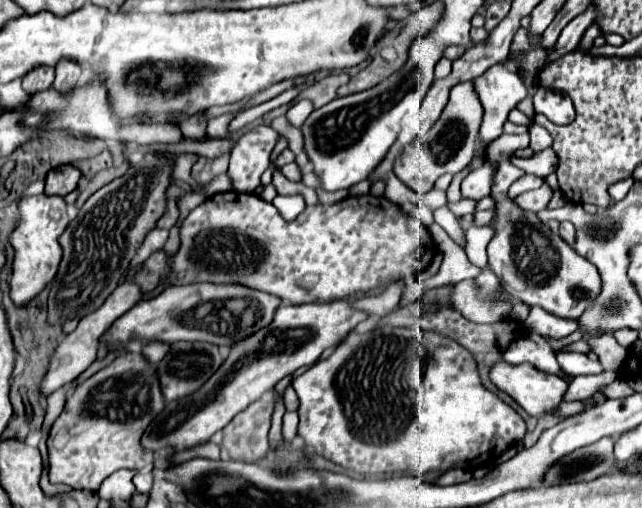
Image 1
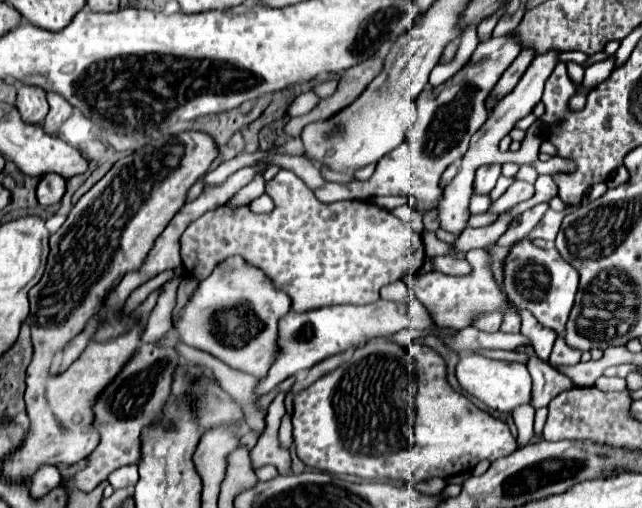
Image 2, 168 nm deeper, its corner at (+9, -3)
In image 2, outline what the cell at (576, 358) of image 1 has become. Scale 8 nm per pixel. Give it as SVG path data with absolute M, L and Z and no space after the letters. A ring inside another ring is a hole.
M558 336L556 342L554 342L554 348L552 348L552 356L550 356L548 362L550 364L578 364L580 356L582 356L580 350L568 348L568 344L564 342L564 338Z

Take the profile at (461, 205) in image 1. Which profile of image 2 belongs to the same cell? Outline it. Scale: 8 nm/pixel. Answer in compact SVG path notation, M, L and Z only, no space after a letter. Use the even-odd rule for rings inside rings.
M474 194L472 200L470 200L470 212L472 212L472 214L482 214L482 212L486 212L486 210L490 208L490 204L492 204L490 196Z

